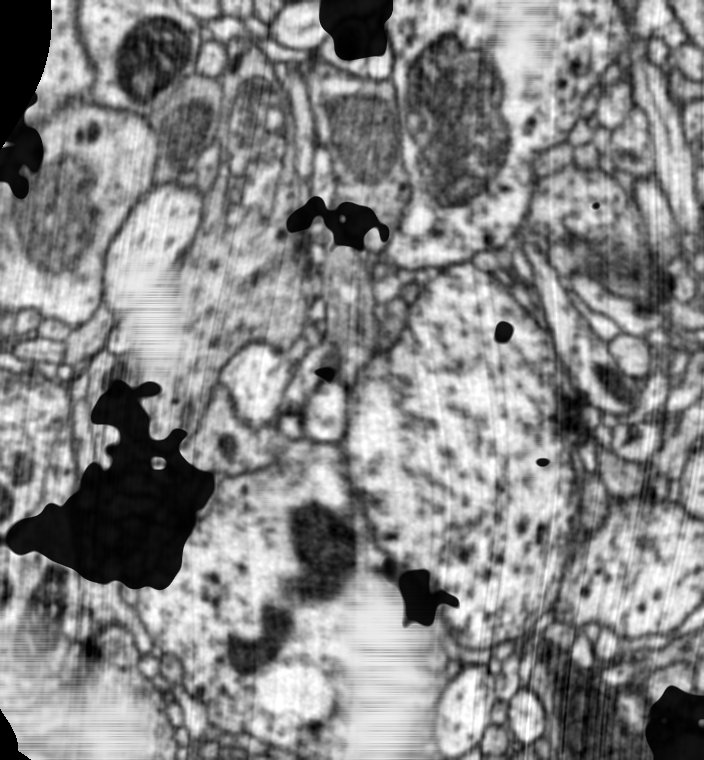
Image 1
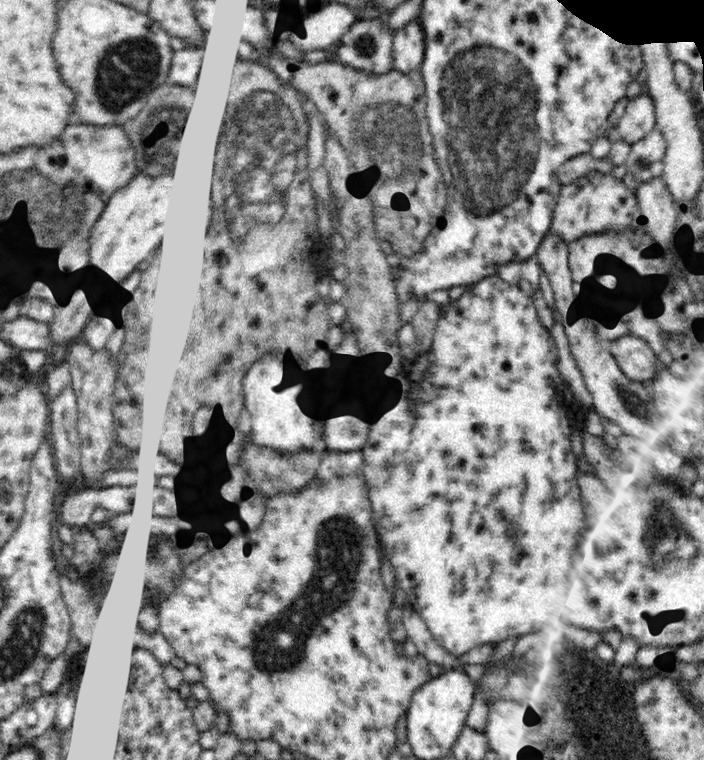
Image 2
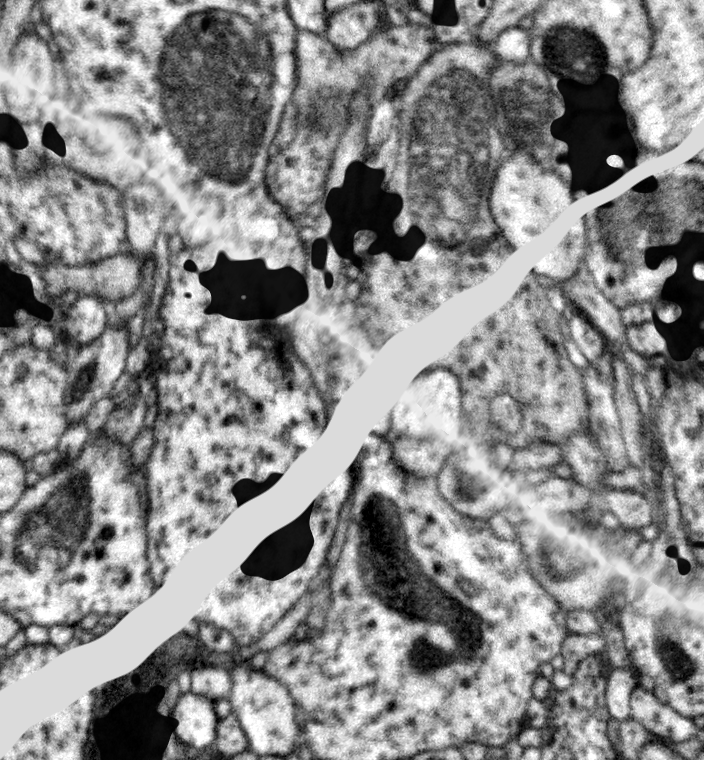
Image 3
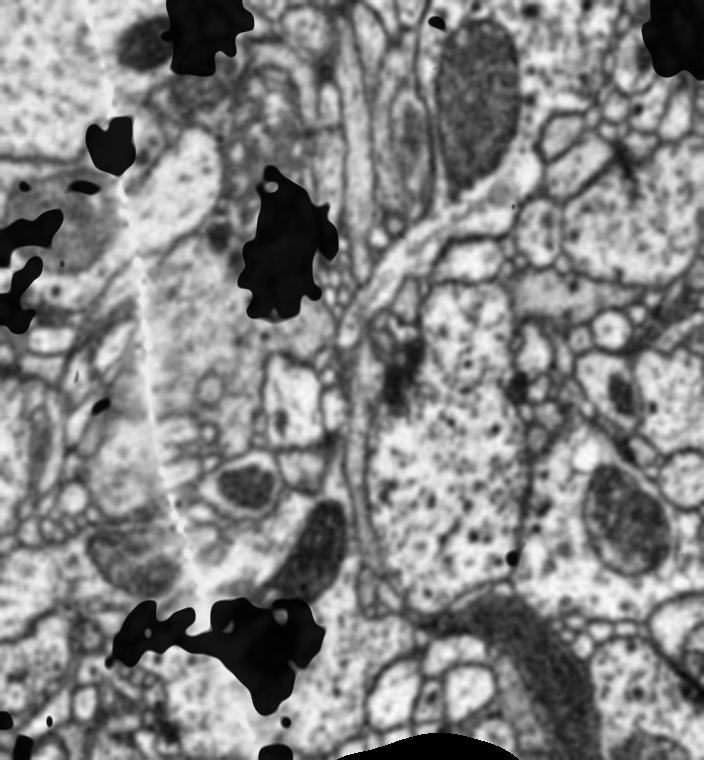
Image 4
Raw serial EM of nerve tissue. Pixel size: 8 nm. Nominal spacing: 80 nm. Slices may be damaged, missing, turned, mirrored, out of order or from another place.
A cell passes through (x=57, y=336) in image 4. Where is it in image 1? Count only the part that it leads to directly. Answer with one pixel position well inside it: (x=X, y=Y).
(x=41, y=349)

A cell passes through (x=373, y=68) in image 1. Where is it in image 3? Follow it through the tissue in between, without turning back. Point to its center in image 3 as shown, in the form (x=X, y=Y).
(x=306, y=7)

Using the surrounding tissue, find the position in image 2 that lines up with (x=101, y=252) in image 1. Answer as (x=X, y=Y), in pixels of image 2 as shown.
(x=76, y=233)

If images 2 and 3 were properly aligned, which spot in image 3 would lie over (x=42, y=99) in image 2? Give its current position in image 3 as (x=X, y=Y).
(x=667, y=87)

